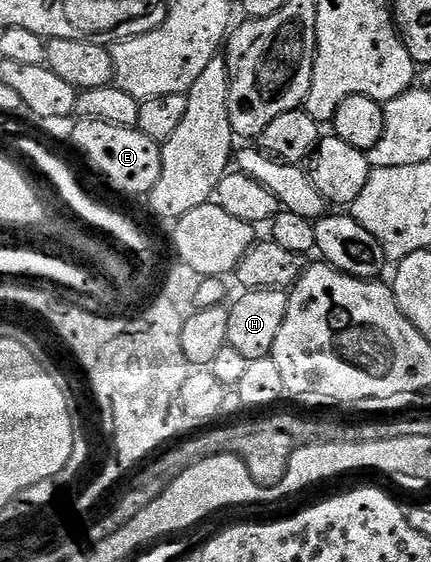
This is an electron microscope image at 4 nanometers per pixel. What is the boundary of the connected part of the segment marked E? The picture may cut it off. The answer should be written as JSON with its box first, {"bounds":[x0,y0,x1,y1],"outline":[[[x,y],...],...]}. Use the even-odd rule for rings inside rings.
{"bounds":[72,120,162,197],"outline":[[[77,120],[72,129],[72,141],[76,149],[117,189],[120,193],[129,193],[136,197],[139,193],[151,194],[152,188],[162,175],[161,142],[142,135],[138,128],[114,127],[114,123]]]}

